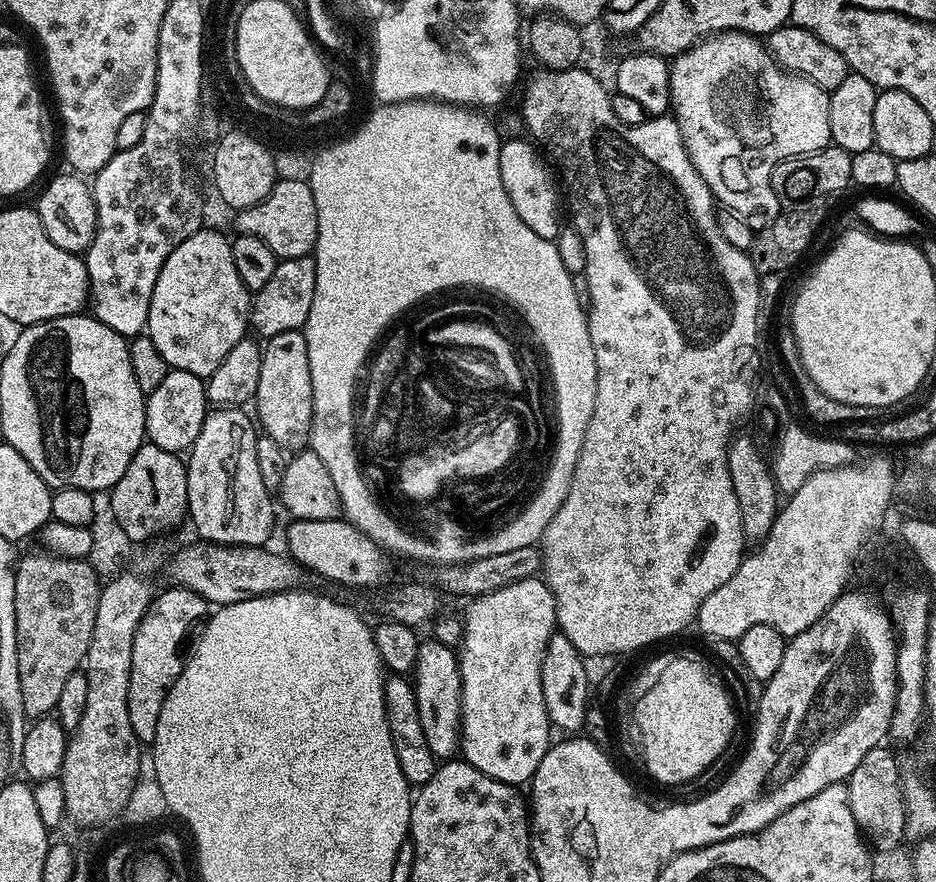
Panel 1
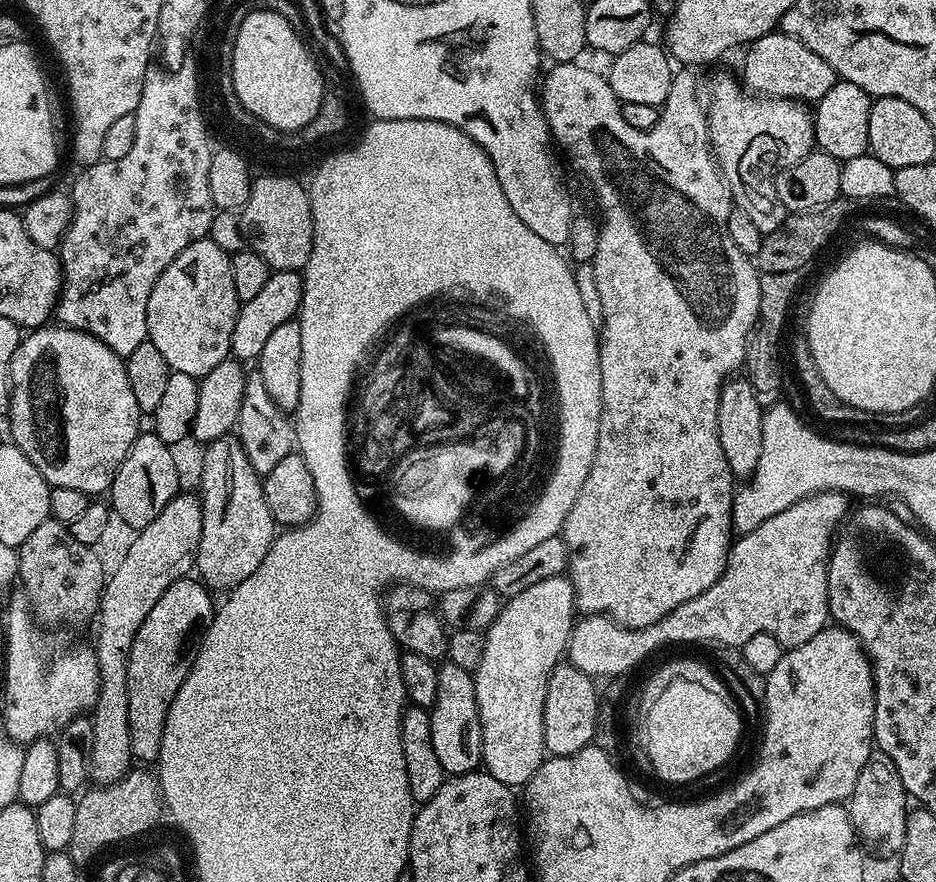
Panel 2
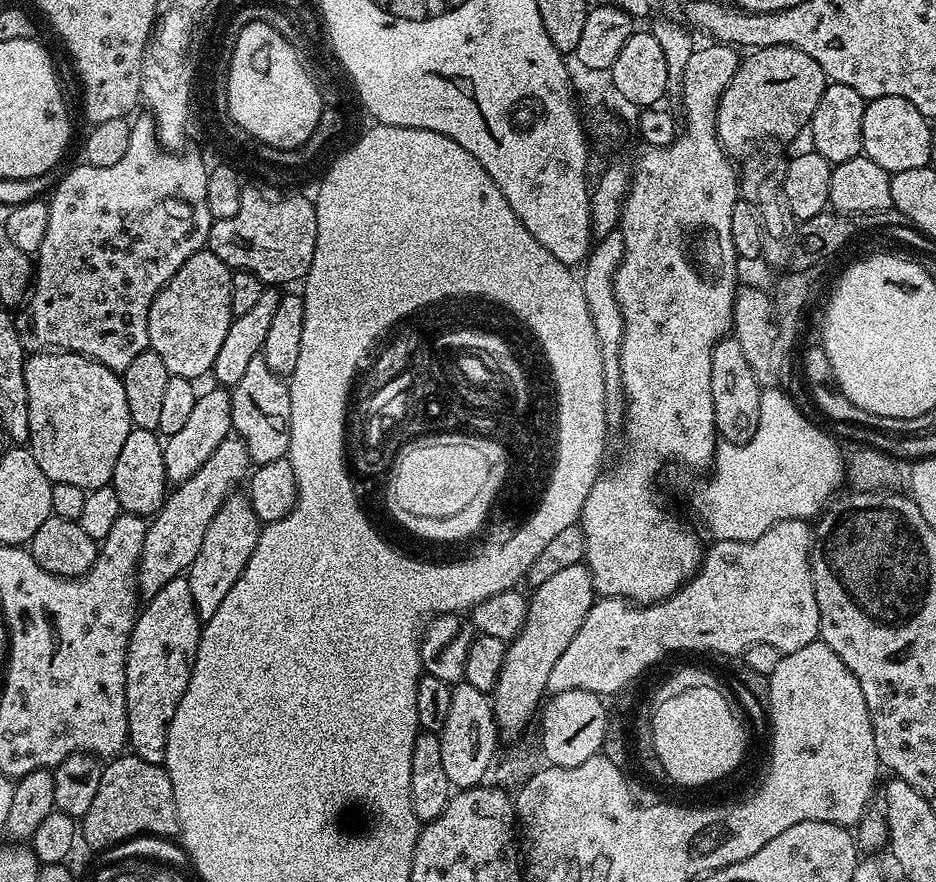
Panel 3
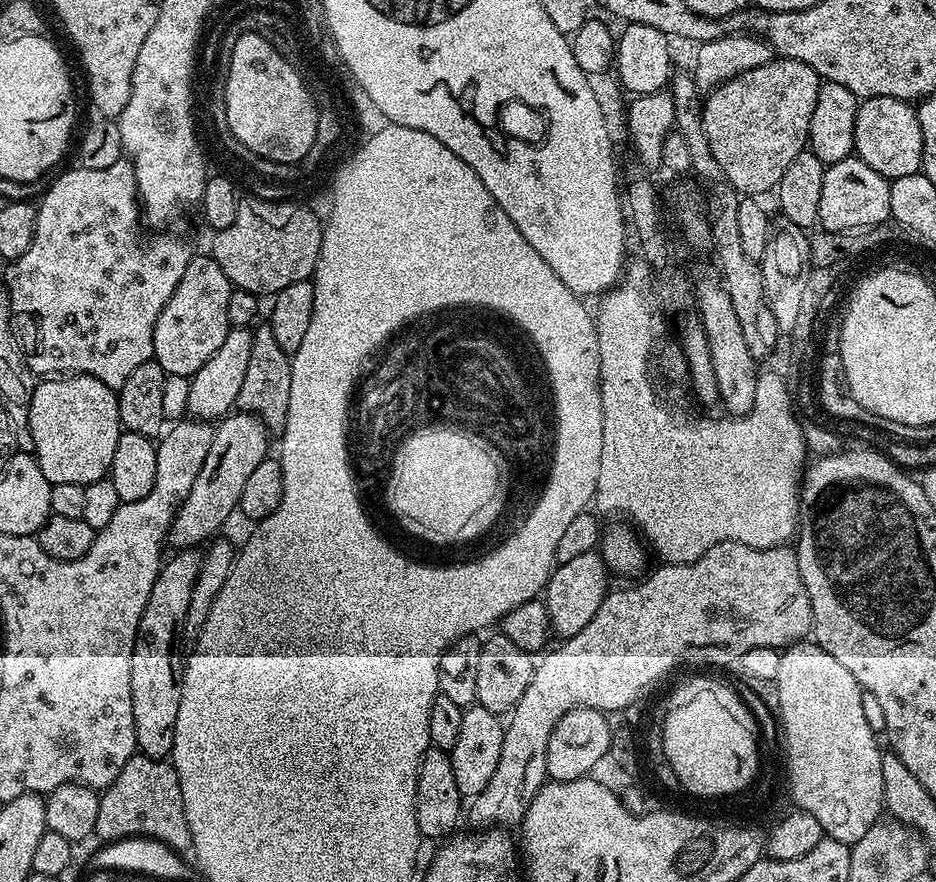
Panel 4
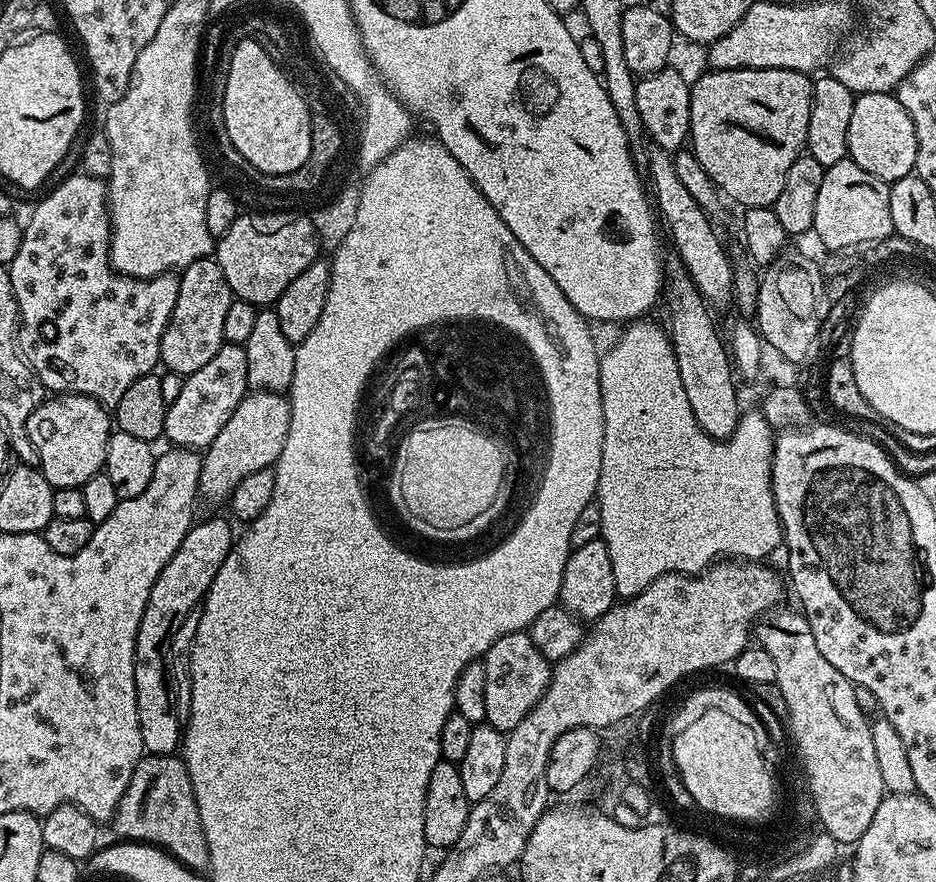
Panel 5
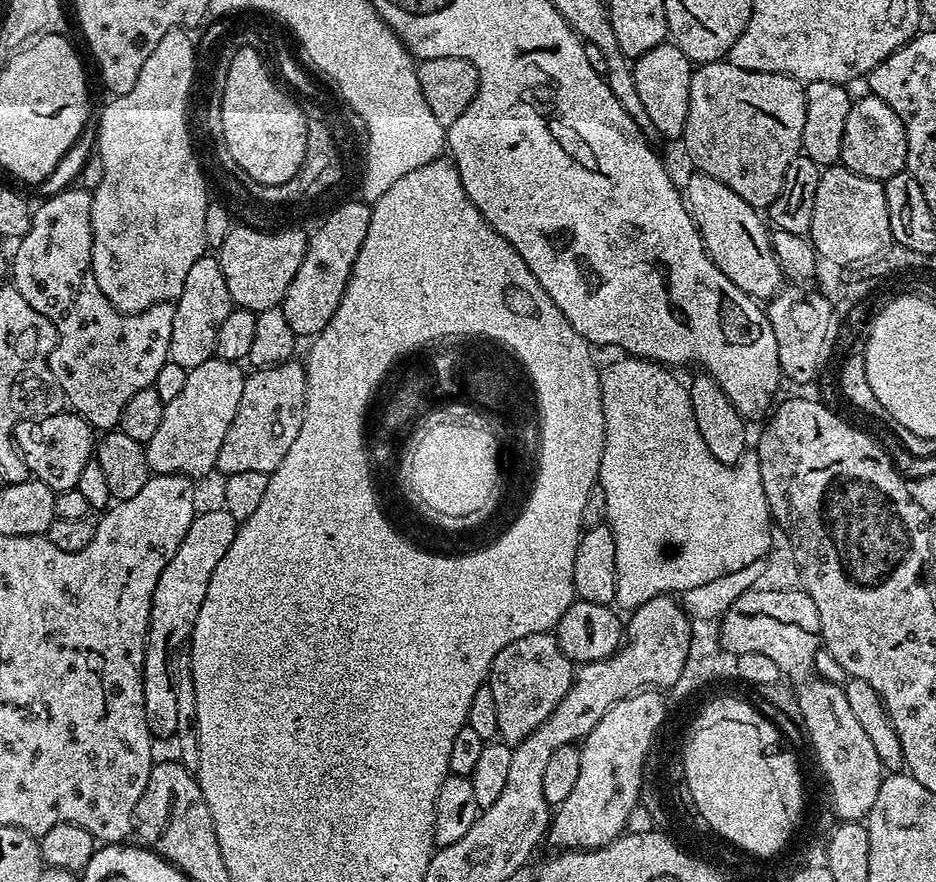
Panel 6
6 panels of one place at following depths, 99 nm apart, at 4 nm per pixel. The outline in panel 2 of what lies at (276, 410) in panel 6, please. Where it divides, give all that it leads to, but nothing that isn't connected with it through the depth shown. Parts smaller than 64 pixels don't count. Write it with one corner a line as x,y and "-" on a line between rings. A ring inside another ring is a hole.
178,494
170,502
166,502
166,506
162,510
162,514
158,514
158,518
154,518
154,522
150,522
145,528
139,529
135,533
136,536
128,544
128,549
124,552
124,557
116,564
116,569
111,569
110,575
104,581
104,592
100,595
100,610
98,613
98,621
100,625
96,628
96,644
94,643
94,651
96,654
96,661
98,662
98,670
100,671
100,693
96,699
96,706
90,713
92,722
92,729
94,730
94,746
90,754
90,762
88,763
89,777
97,785
112,784
116,780
120,780
133,767
134,757
130,750
130,718
128,717
128,659
130,658
130,646
134,642
134,634
138,634
138,626
142,626
142,622
146,622
146,614
150,614
150,609
154,607
154,602
158,602
158,598
162,598
162,594
166,594
166,590
174,582
185,579
193,571
196,554
200,551
200,539
202,538
202,506
200,505
199,495
192,494
192,496
184,496
185,494

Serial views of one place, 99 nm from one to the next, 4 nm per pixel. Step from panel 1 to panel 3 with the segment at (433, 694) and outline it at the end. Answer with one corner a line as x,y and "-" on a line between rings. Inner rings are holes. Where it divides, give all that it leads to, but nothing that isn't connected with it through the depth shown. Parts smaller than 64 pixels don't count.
467,682
455,685
450,711
446,714
446,726
442,726
438,735
442,746
442,767
446,769
446,778
450,778
453,789
481,787
485,783
484,775
493,771
497,759
498,729
489,693
474,690
474,686

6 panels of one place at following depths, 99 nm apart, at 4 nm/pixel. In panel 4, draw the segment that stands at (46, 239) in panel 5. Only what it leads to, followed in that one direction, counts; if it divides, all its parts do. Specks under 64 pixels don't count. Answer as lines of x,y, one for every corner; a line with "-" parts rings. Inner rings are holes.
127,158
114,162
114,166
106,166
106,170
73,166
69,172
62,173
49,186
48,193
38,200
34,238
30,238
30,246
26,249
26,254
22,254
7,265
8,277
6,277
10,323
29,372
40,378
48,378
53,374
93,376
98,378
98,382
106,382
106,386
119,390
126,382
126,378
130,378
130,374
134,374
134,370
142,366
142,362
153,359
154,326
158,322
158,314
162,314
162,306
170,302
170,294
174,294
182,274
186,274
186,266
192,260
194,252
193,249
188,249
186,241
179,240
176,236
164,236
168,234
157,235
160,237
153,244
143,248
140,245
140,228
142,229
142,209
140,198
136,195
136,175
132,169
132,161

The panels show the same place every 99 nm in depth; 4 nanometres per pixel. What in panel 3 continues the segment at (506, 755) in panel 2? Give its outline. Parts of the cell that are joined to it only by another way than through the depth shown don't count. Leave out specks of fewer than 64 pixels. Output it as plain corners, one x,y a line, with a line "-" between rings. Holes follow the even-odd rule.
583,562
535,585
533,592
536,593
531,593
528,601
526,622
507,645
498,682
490,693
497,729
508,736
518,735
531,722
532,715
534,720
548,692
548,679
550,670
554,670
554,662
562,658
562,650
570,646
594,603
592,575

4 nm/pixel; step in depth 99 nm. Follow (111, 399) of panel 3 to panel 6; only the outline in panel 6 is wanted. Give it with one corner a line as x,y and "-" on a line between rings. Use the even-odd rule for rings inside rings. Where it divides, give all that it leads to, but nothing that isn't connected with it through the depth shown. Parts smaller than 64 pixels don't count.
65,410
38,421
21,420
16,426
14,439
29,473
57,493
76,487
78,478
82,478
82,470
86,470
89,460
94,456
92,435
92,425
87,424
76,412

